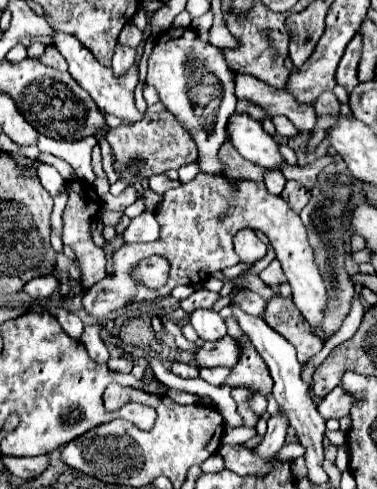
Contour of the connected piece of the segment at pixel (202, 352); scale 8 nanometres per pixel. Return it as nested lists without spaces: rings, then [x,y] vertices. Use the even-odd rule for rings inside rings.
[[[231,336],[221,338],[219,342],[205,342],[195,352],[195,364],[199,368],[215,368],[215,366],[235,366],[239,360],[239,342]]]

